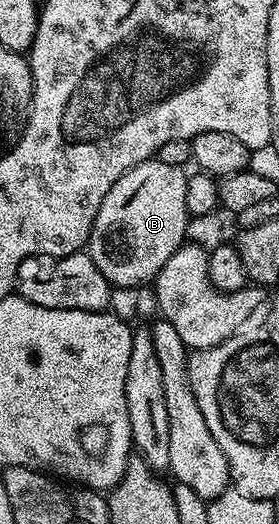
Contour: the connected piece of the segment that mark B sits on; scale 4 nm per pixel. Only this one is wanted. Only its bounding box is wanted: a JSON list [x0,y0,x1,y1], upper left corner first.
[87,159,191,289]

